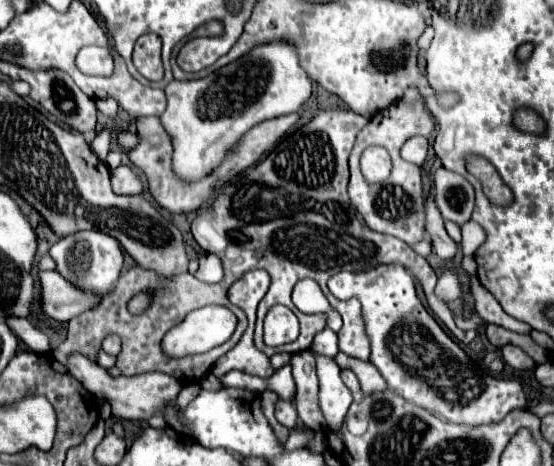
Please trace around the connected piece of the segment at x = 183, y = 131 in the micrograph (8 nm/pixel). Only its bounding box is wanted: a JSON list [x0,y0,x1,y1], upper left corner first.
[161,40,311,180]

